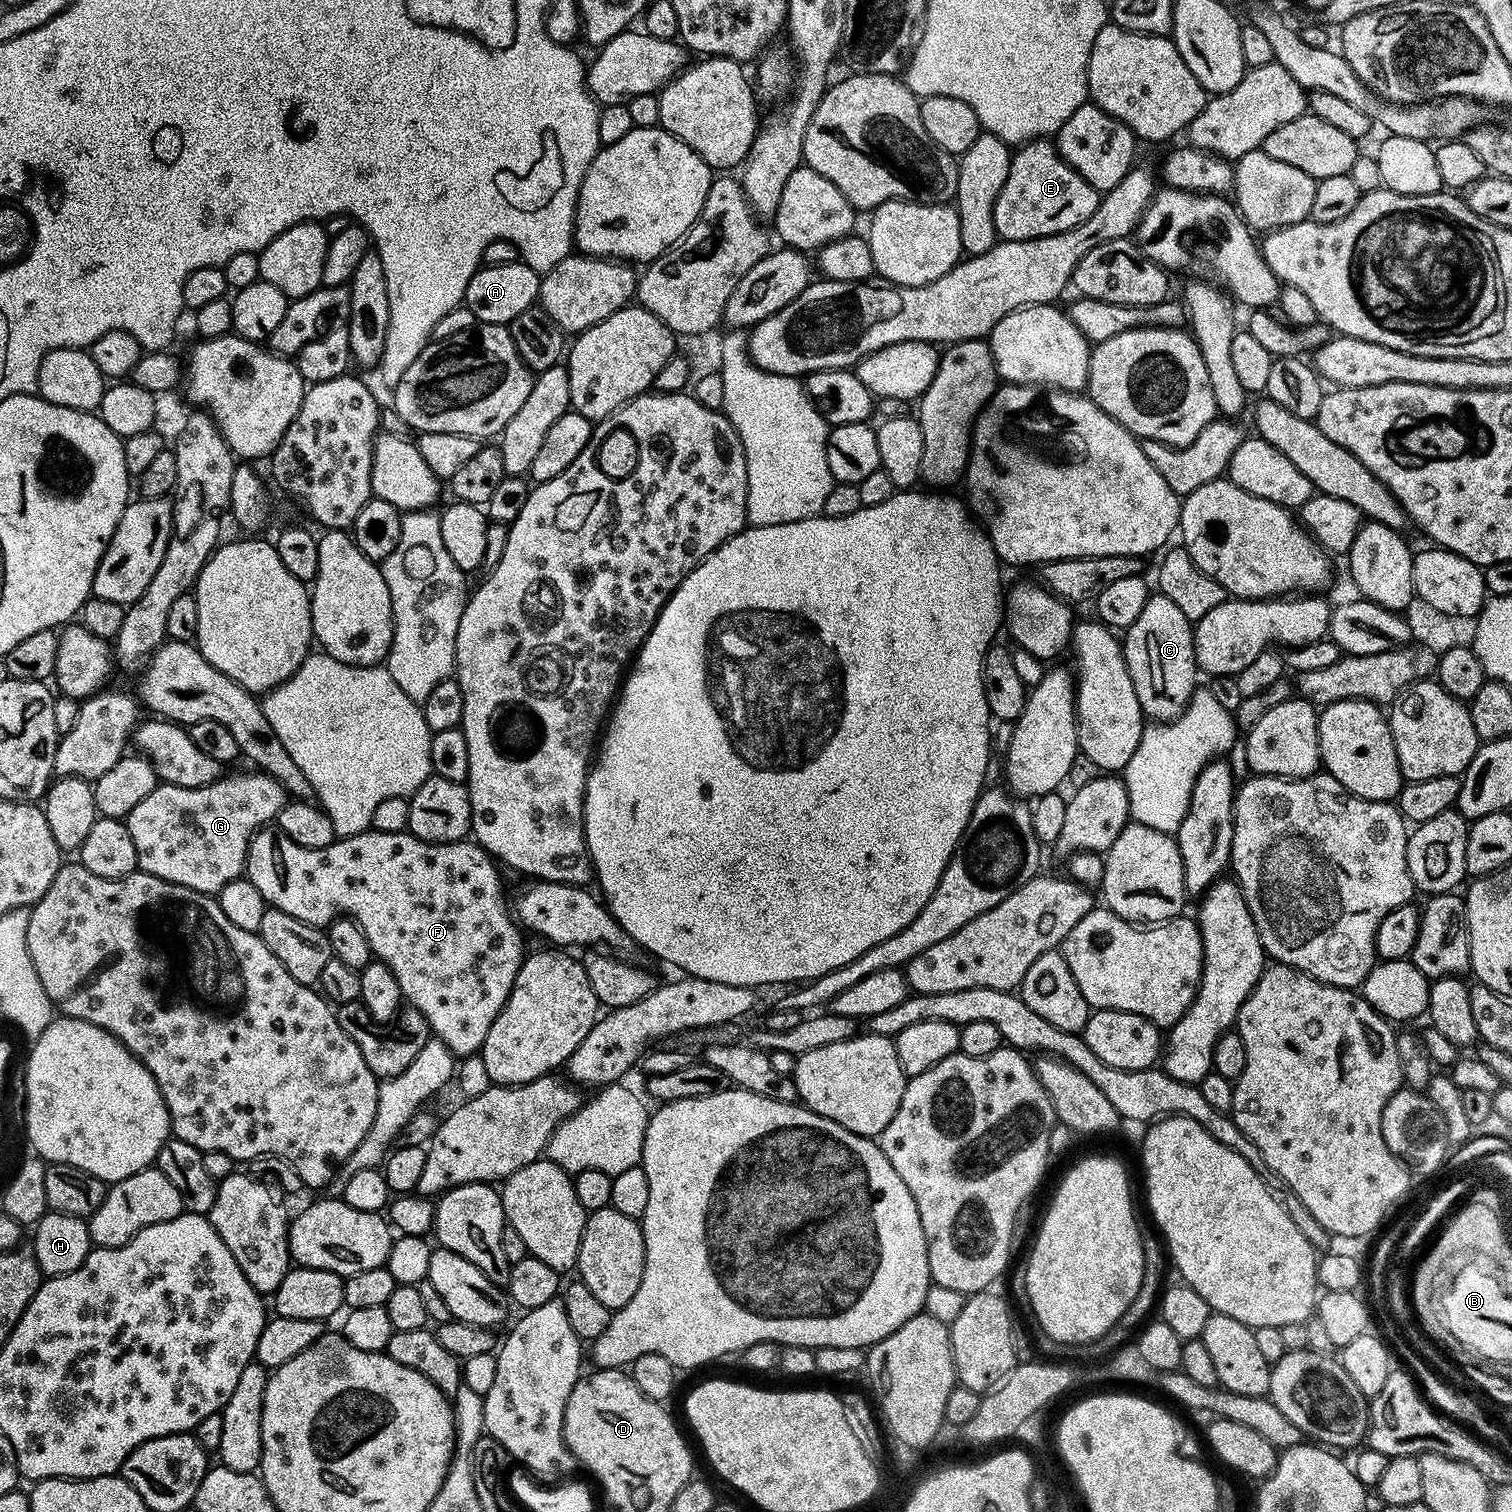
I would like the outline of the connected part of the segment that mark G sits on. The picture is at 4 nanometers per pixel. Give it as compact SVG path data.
M259 770L248 771L252 772L221 775L213 784L201 788L157 783L155 790L146 794L146 798L142 798L126 818L130 838L134 838L139 871L209 894L218 894L231 880L241 879L248 858L248 843L253 834L271 825L286 803L284 788L274 777Z

